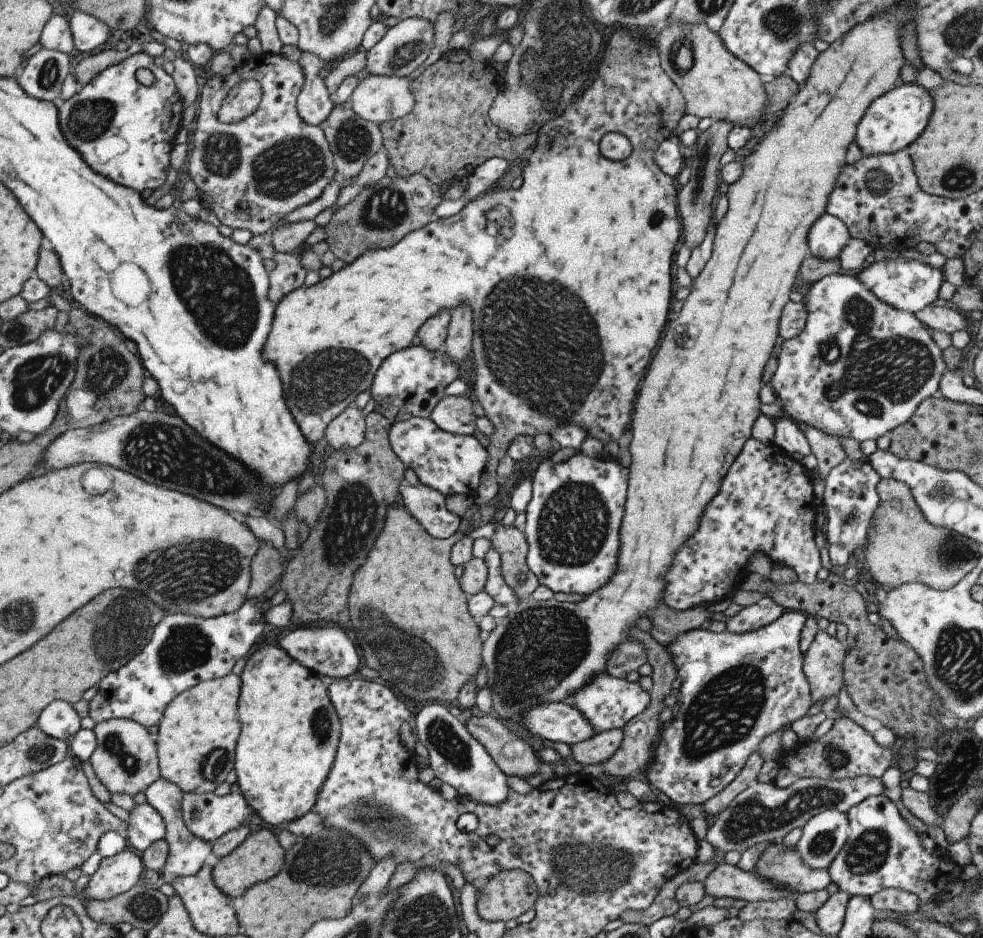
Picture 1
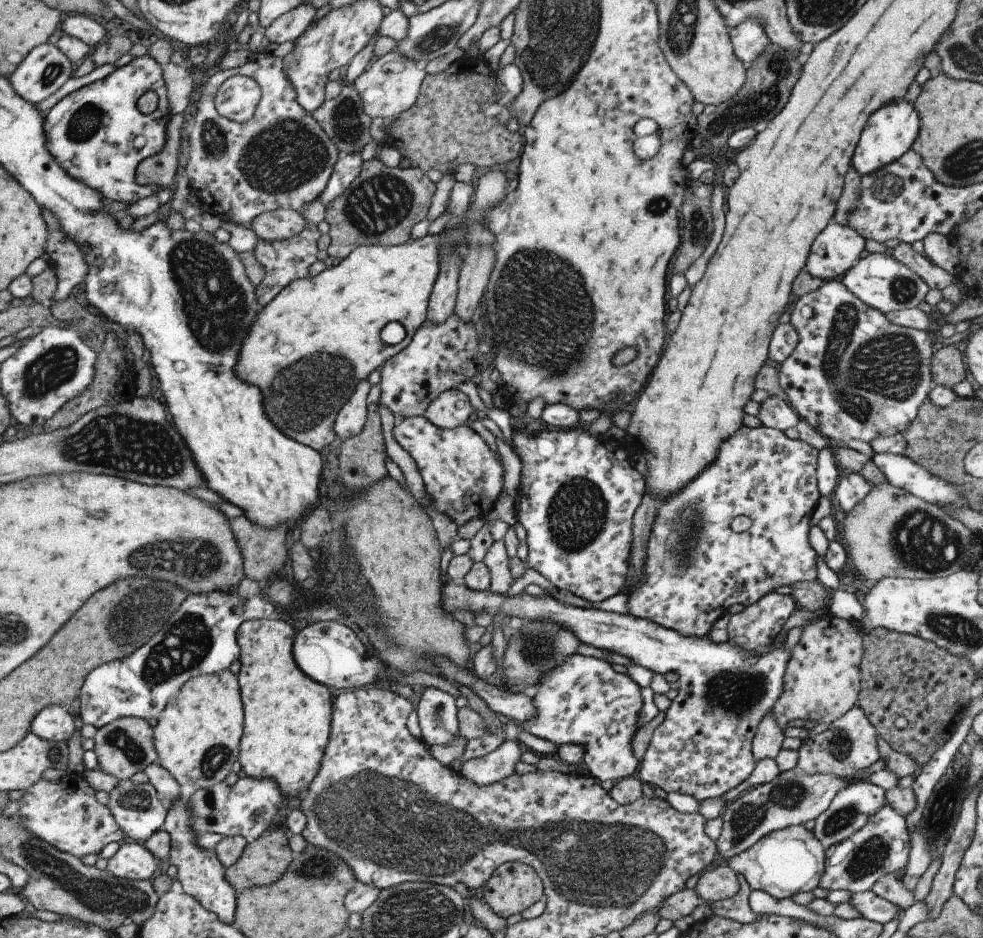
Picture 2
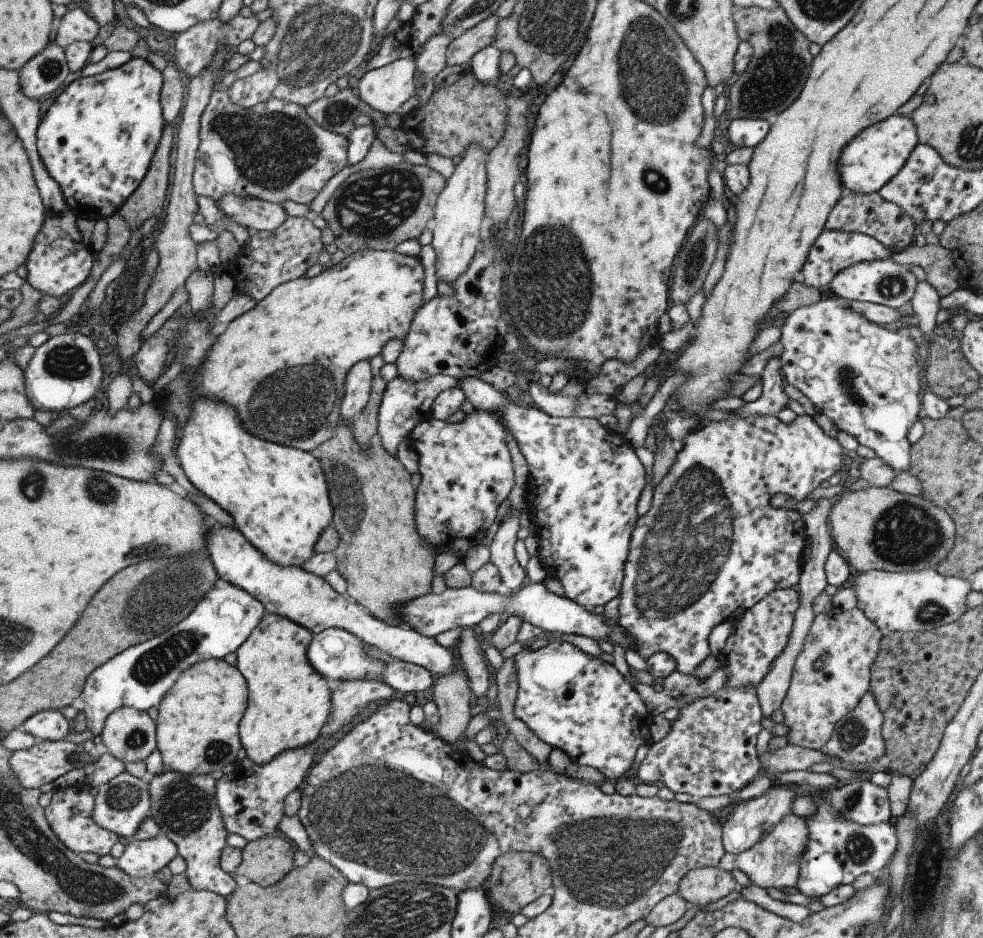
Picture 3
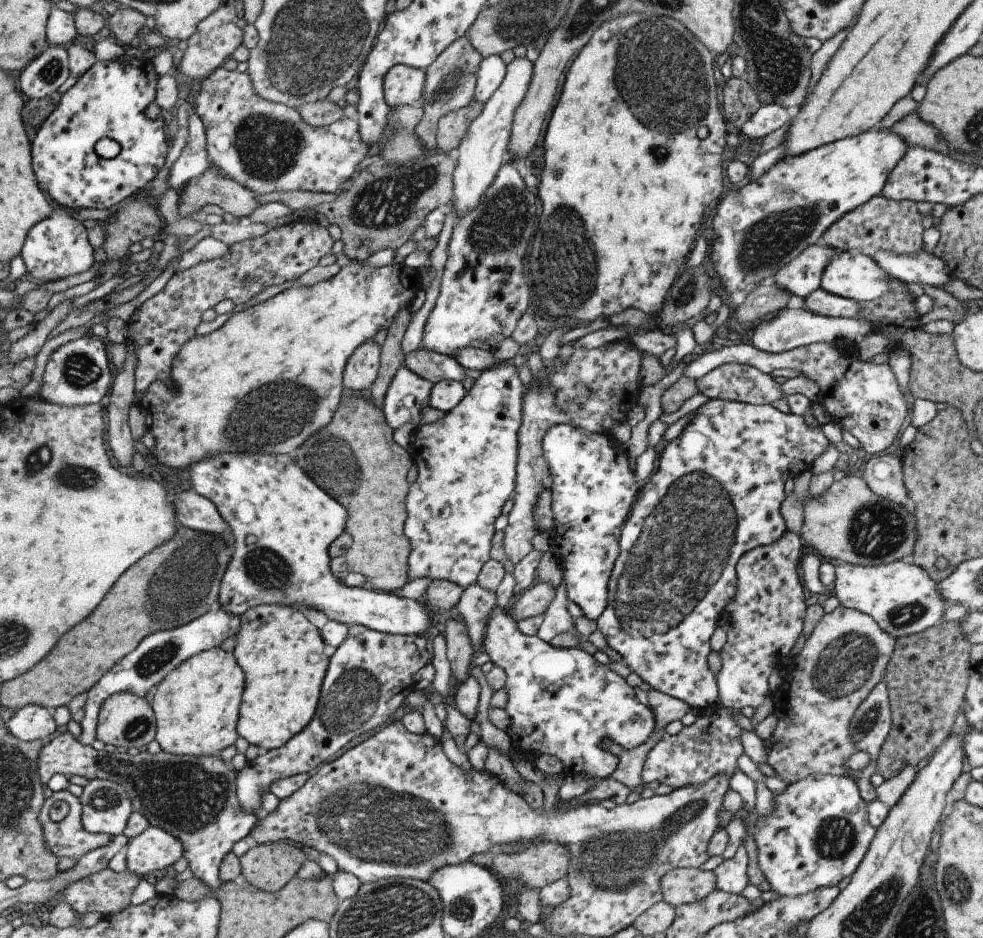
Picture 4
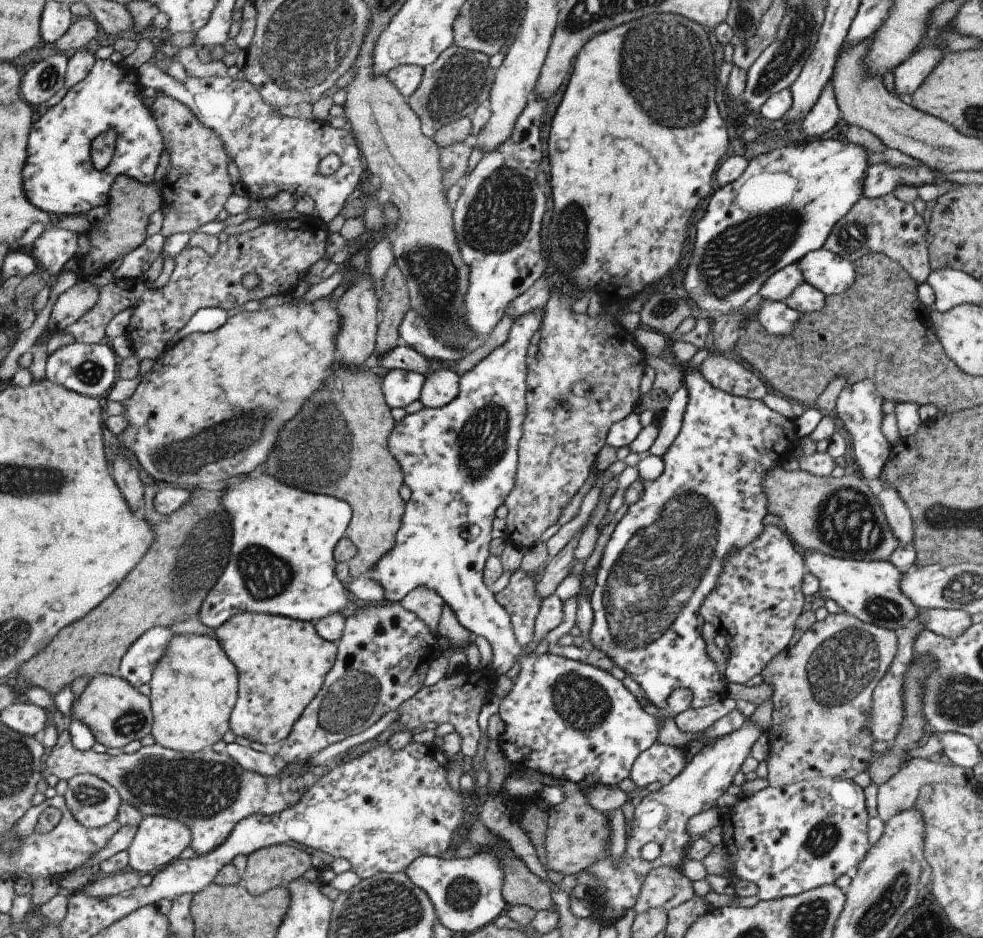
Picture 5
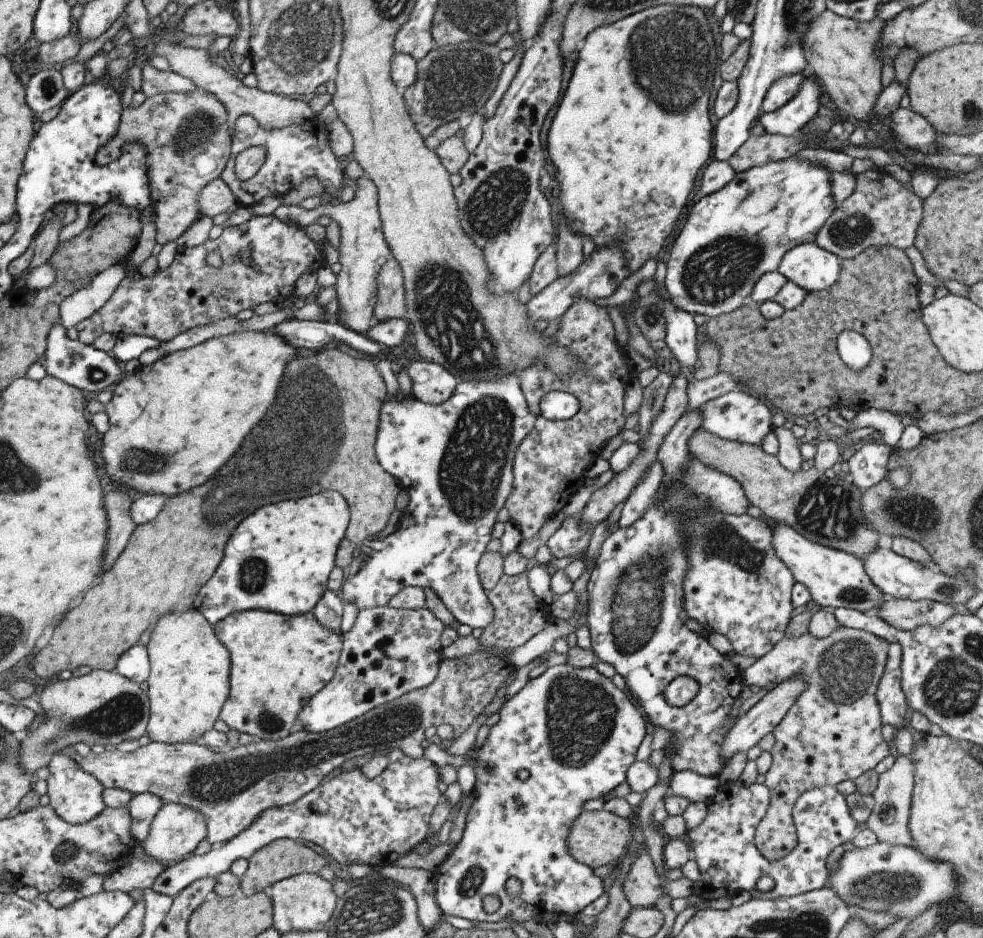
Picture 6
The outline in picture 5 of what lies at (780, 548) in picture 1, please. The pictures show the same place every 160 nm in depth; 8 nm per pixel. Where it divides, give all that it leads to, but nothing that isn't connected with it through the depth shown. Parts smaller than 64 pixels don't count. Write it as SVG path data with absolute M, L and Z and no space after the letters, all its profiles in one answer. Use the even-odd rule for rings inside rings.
M683 360L681 366L683 372L683 384L687 388L687 403L685 406L684 414L682 415L682 422L677 436L667 451L662 455L661 461L663 461L663 470L661 474L652 481L643 481L643 494L635 503L630 504L627 508L627 512L617 525L615 526L609 540L603 548L603 554L599 558L599 566L597 566L597 572L595 572L595 586L593 586L593 592L591 592L591 610L593 610L593 618L590 630L586 637L593 645L594 649L604 653L613 665L619 667L626 676L631 678L639 685L639 699L644 703L651 703L657 709L665 708L667 706L666 700L671 690L689 690L691 692L691 709L703 708L710 704L719 702L724 697L723 688L725 688L725 682L721 682L719 672L717 672L717 666L715 662L712 662L705 651L705 641L701 636L701 627L704 624L702 615L699 614L699 604L703 604L703 600L707 598L707 594L711 594L711 590L715 590L715 584L717 584L717 578L721 574L721 568L723 568L723 560L737 552L739 548L743 546L749 546L753 544L755 538L759 538L759 534L763 534L761 530L765 528L762 520L763 517L769 513L767 508L767 494L765 494L765 482L763 482L763 476L769 472L769 470L775 470L779 466L783 465L783 462L793 458L791 450L799 440L797 436L797 426L795 426L794 420L789 420L772 410L769 410L762 400L759 399L745 399L737 396L731 396L727 392L721 392L717 388L713 388L711 384L707 384L707 380L703 380L701 372L699 372L699 366L695 368L687 368L686 361Z

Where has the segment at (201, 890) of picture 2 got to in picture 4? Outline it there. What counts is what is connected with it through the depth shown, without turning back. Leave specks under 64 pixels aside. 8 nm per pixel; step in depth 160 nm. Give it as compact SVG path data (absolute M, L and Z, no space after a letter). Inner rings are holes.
M67 731L43 746L42 754L39 754L39 774L43 784L49 782L55 774L69 777L80 775L90 780L106 779L123 784L129 792L129 798L131 798L136 812L143 814L152 826L173 834L183 842L184 857L188 860L190 871L201 882L205 882L208 889L219 890L226 884L220 876L223 860L234 850L235 842L243 841L243 838L249 836L259 822L255 814L245 812L239 804L237 771L229 768L218 756L197 758L165 751L151 754L148 750L138 753L136 756L131 756L129 752L111 753L105 752L105 750L95 750L93 746L83 744L73 738Z

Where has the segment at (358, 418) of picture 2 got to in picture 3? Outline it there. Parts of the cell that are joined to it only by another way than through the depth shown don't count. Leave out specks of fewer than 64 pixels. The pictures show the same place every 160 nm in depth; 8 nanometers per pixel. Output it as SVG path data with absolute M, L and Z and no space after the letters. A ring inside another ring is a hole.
M360 360L344 376L344 393L340 402L341 423L350 424L354 416L363 410L370 395L372 381L369 361Z

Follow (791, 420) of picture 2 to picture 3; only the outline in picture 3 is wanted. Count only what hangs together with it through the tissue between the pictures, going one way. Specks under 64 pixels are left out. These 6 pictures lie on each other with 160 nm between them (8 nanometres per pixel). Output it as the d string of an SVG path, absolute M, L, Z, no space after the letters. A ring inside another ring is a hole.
M771 355L764 364L762 376L762 394L757 400L744 403L738 409L731 411L734 418L751 415L774 415L779 409L787 407L787 397L783 392L782 374L780 373L780 356Z

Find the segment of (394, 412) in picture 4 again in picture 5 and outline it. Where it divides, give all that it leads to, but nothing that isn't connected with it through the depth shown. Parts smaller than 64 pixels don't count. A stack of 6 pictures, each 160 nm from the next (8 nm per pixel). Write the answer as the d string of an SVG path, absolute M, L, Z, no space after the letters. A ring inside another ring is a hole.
M392 369L381 372L381 392L385 406L389 410L393 408L404 409L408 404L419 400L424 376L417 372L403 372L403 370Z

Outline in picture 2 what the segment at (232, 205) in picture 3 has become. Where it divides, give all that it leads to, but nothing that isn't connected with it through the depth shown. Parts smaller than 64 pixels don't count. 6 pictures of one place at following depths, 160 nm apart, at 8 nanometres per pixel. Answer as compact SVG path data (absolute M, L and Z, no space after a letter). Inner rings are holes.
M275 209L263 213L252 222L252 229L260 239L268 241L295 236L306 221L294 210Z

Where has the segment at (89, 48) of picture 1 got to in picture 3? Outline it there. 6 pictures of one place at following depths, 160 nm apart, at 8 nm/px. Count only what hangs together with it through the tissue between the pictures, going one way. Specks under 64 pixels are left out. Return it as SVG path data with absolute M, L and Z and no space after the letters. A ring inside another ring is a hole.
M70 8L56 29L55 42L68 47L77 41L93 42L99 34L99 23L85 10Z

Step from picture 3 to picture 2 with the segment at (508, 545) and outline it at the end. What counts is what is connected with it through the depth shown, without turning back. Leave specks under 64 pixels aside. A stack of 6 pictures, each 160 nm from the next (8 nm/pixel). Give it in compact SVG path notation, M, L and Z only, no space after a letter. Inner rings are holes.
M503 539L492 541L484 557L480 560L489 571L490 585L488 589L491 592L505 595L515 581L511 576L508 560Z

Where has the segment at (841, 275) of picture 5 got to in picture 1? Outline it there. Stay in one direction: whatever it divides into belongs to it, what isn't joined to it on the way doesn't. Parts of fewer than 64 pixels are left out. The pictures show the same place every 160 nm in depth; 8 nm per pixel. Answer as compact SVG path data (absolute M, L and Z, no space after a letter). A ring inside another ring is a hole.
M883 259L879 262L863 265L856 279L863 288L871 291L883 304L900 311L914 313L925 308L937 298L938 288L942 285L943 275L940 269L930 268L916 260L908 259Z

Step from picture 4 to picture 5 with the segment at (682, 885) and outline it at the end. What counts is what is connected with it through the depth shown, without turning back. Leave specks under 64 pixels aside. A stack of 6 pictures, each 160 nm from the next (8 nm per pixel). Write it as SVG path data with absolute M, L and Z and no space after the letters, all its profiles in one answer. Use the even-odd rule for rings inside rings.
M657 866L647 872L633 911L641 914L659 908L667 912L693 897L693 884L679 869Z

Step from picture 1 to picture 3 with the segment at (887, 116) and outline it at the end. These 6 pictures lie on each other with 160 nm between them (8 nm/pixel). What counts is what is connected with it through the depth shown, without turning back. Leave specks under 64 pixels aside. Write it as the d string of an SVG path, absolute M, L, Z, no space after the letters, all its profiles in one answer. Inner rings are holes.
M891 116L861 130L839 154L838 180L843 193L850 191L864 195L877 193L878 190L903 166L909 153L918 143L916 125L903 116Z

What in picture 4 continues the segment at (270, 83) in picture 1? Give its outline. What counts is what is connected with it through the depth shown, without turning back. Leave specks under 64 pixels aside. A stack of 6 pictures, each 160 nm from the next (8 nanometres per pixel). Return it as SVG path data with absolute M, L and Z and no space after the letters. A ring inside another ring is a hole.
M224 67L217 68L209 78L205 79L198 86L197 98L195 104L195 110L200 117L204 130L206 131L206 150L208 151L208 160L213 168L219 170L219 174L239 182L242 186L253 190L257 195L263 196L263 194L271 194L271 192L291 192L296 190L301 190L305 192L316 192L316 193L337 193L341 186L346 184L355 175L355 166L359 165L366 158L368 146L365 146L361 140L359 140L359 132L357 132L357 123L355 120L350 120L349 118L341 118L333 124L325 127L313 127L309 126L295 107L287 107L280 105L279 103L271 103L263 100L255 92L255 82L251 80L251 74L248 74L248 70L243 70L243 73L239 73L239 70L229 70Z

